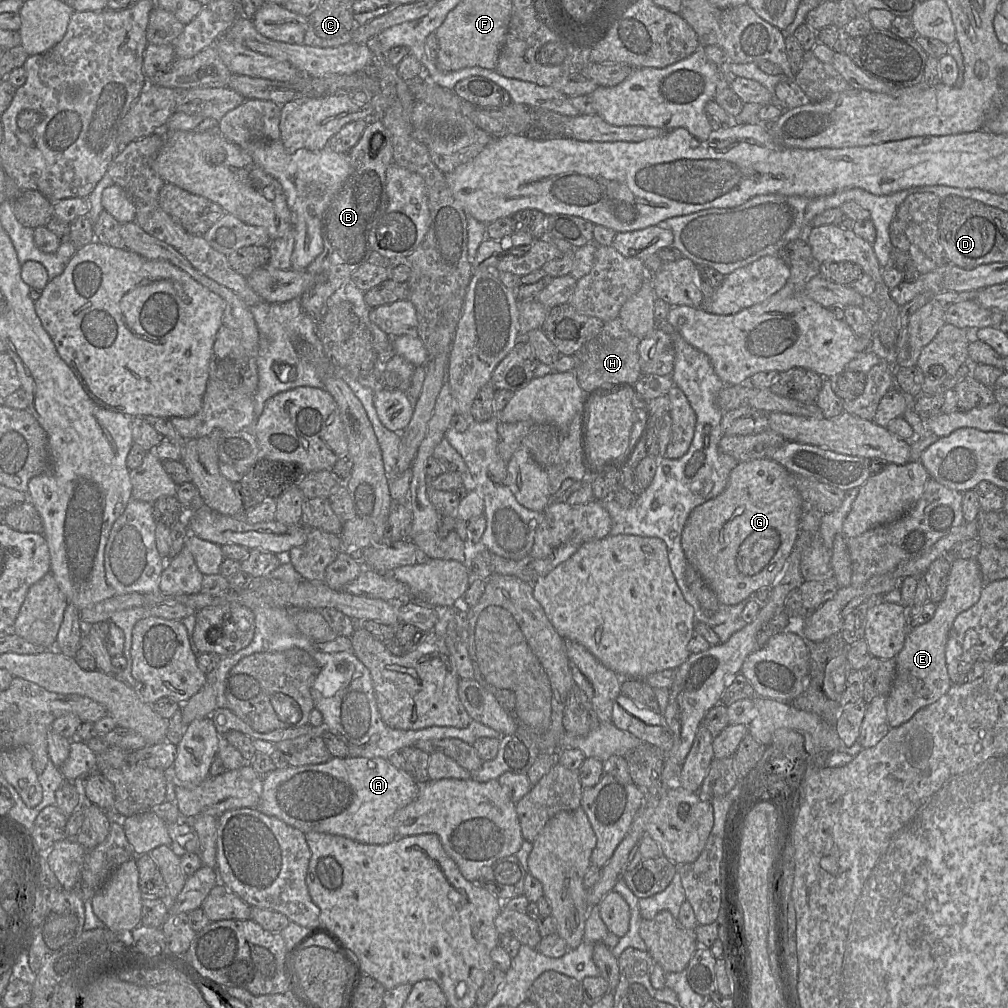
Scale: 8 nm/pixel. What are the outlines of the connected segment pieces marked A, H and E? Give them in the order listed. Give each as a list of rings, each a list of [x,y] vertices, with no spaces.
[[[334,758],[325,763],[276,769],[263,776],[261,798],[256,807],[303,833],[319,832],[344,836],[356,842],[373,845],[391,843],[398,836],[394,828],[395,814],[413,802],[421,786],[407,773],[398,770],[385,758]]]
[[[619,318],[604,323],[599,334],[575,355],[574,374],[582,391],[590,395],[611,385],[635,385],[641,377],[640,341],[624,328]]]
[[[975,559],[953,560],[943,599],[937,604],[933,618],[910,628],[902,650],[895,657],[896,674],[886,696],[887,719],[890,727],[907,722],[918,710],[936,702],[952,686],[948,675],[945,648],[955,618],[975,605],[984,588],[980,566]]]

